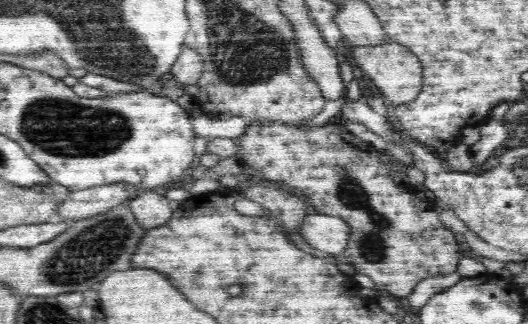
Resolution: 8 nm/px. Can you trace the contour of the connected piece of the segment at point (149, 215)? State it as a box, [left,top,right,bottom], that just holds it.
[127,190,172,230]

